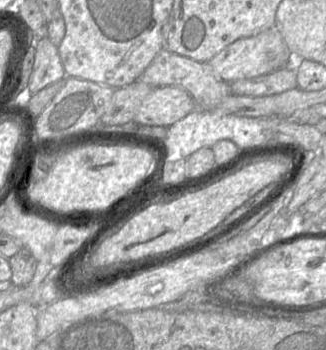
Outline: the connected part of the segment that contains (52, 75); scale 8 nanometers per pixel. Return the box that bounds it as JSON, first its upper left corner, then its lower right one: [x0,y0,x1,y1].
[28,34,66,94]

